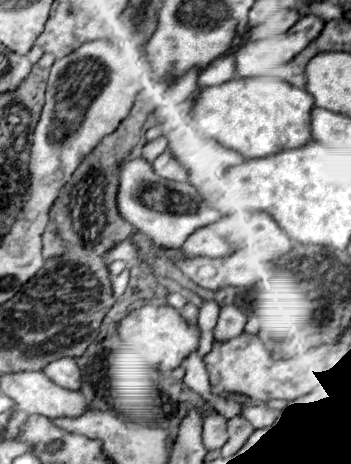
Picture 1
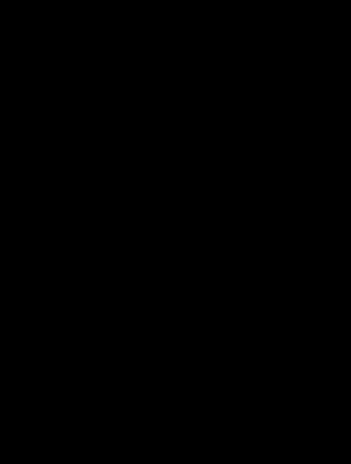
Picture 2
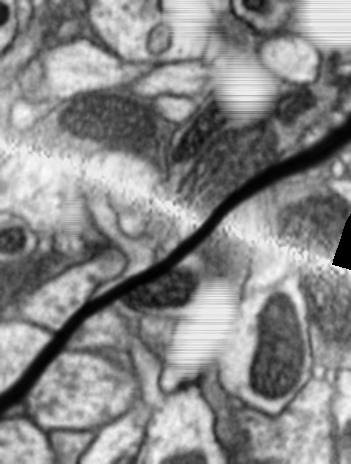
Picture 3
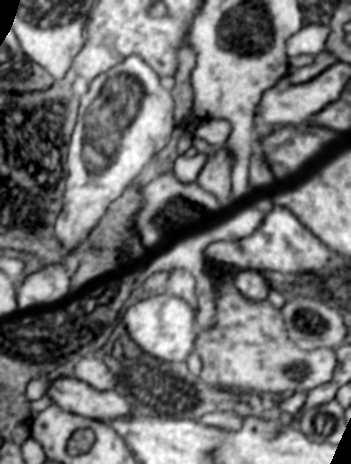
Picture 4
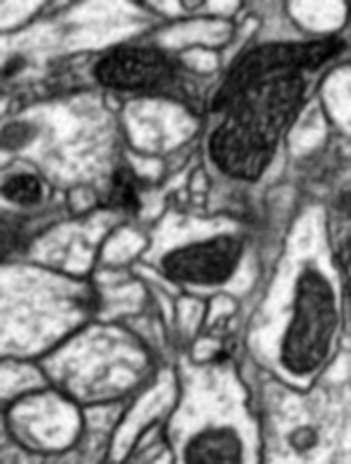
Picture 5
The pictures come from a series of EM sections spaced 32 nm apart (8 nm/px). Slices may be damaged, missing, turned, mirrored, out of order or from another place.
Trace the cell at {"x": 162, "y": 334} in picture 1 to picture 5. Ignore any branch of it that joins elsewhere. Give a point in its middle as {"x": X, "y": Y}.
{"x": 157, "y": 125}

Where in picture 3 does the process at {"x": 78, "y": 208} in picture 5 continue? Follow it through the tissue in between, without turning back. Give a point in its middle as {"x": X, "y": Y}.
{"x": 69, "y": 245}

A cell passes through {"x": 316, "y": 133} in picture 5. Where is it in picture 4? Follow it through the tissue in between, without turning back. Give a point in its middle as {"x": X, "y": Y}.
{"x": 41, "y": 291}

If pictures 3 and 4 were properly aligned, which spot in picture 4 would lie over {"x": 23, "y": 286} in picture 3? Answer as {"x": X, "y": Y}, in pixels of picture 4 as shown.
{"x": 313, "y": 277}

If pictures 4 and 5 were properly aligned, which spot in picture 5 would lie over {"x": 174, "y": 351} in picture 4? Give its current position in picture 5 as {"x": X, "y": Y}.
{"x": 135, "y": 107}

